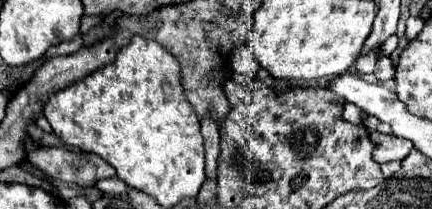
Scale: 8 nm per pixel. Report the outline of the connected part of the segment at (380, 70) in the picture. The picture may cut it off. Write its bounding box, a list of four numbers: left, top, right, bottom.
[375,57,395,81]

